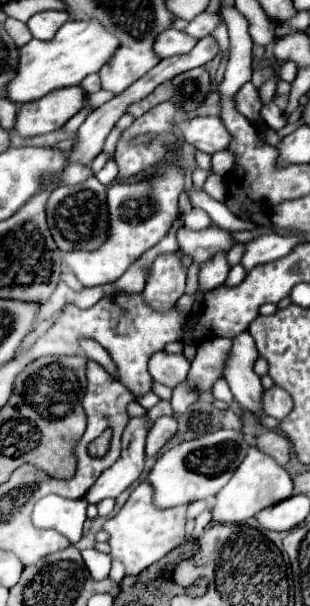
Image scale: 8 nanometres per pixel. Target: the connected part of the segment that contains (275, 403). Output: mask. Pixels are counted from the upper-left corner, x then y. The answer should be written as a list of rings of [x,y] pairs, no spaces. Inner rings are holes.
[[[278,386],[270,388],[264,392],[264,410],[268,416],[274,416],[278,420],[282,420],[284,416],[288,416],[294,408],[294,402],[290,398],[290,394]]]

